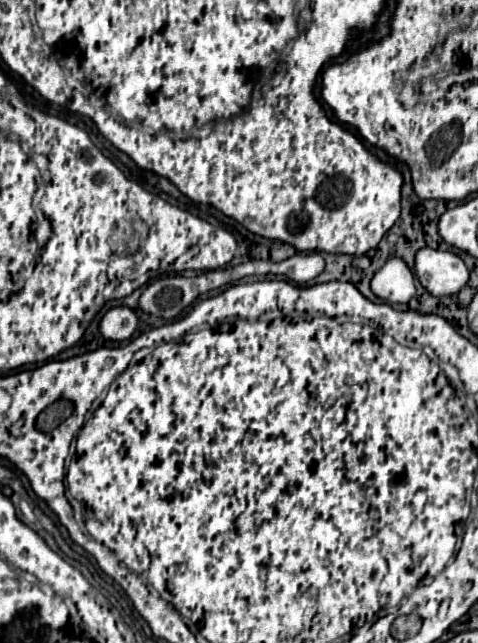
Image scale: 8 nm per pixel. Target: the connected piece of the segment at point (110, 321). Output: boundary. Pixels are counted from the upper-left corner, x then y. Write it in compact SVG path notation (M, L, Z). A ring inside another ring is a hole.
M114 307L110 309L102 321L100 321L100 331L106 339L112 339L112 341L124 341L124 339L130 339L134 335L138 327L138 317L136 313L130 309L130 307Z

